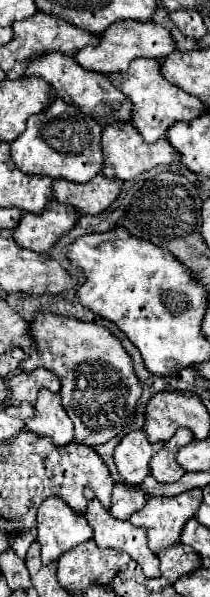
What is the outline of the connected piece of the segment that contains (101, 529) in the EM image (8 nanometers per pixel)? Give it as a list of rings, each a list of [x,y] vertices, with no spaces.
[[[85,490],[87,498],[87,512],[85,518],[89,520],[93,528],[93,540],[101,548],[119,548],[131,554],[133,560],[137,560],[145,572],[147,578],[159,578],[159,558],[155,552],[147,546],[147,534],[139,526],[133,526],[129,520],[121,522],[113,518],[101,502],[97,502],[97,496],[93,490]]]

